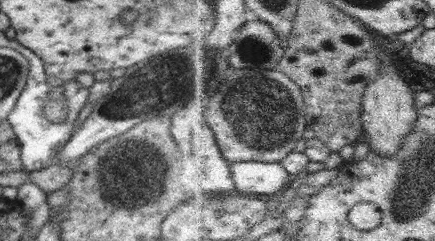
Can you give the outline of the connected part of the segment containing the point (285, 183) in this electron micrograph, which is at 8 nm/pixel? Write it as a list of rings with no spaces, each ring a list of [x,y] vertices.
[[[242,161],[232,164],[240,193],[279,193],[291,184],[293,175],[282,162]]]

